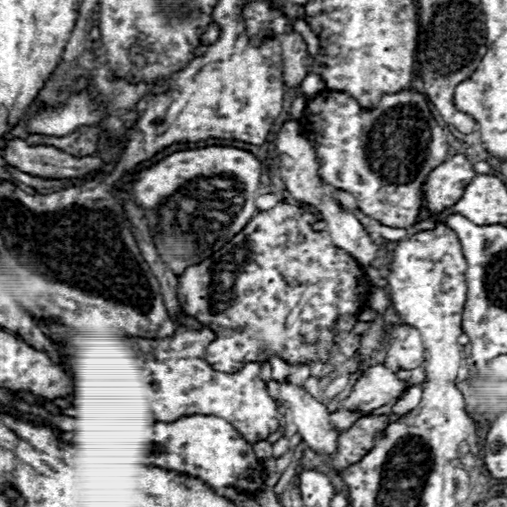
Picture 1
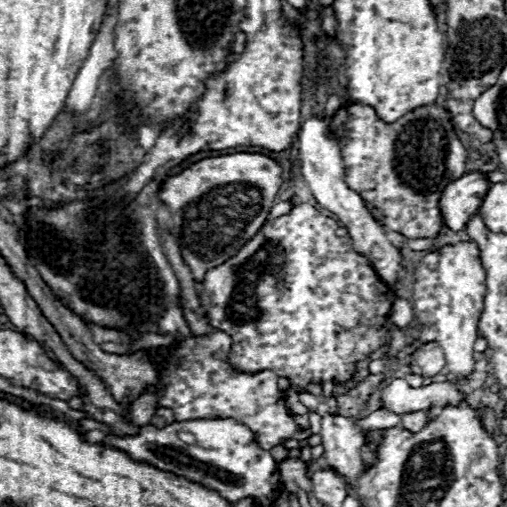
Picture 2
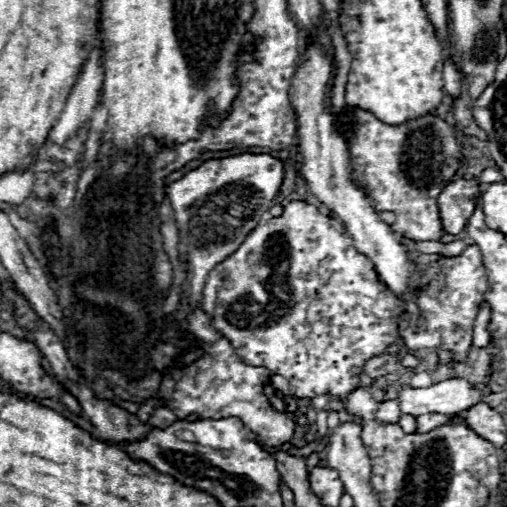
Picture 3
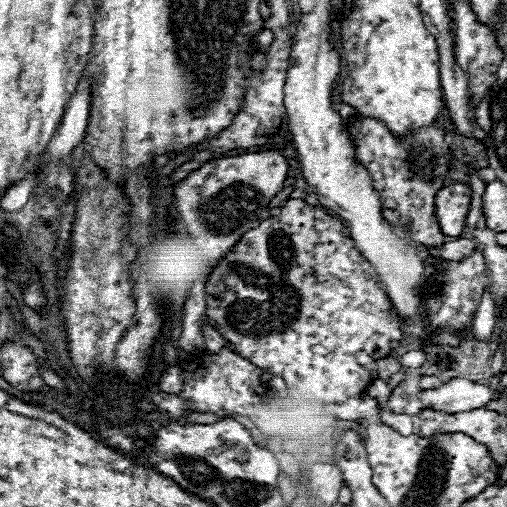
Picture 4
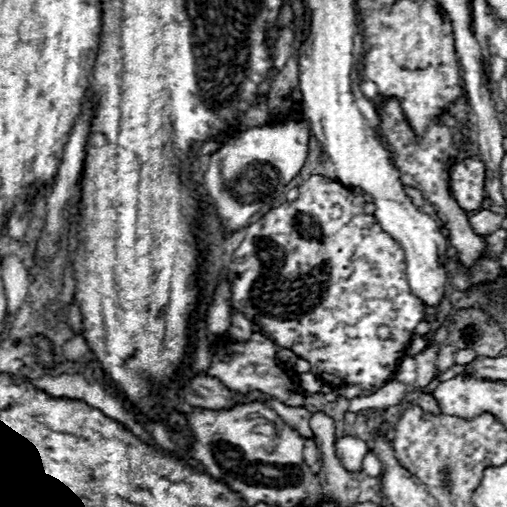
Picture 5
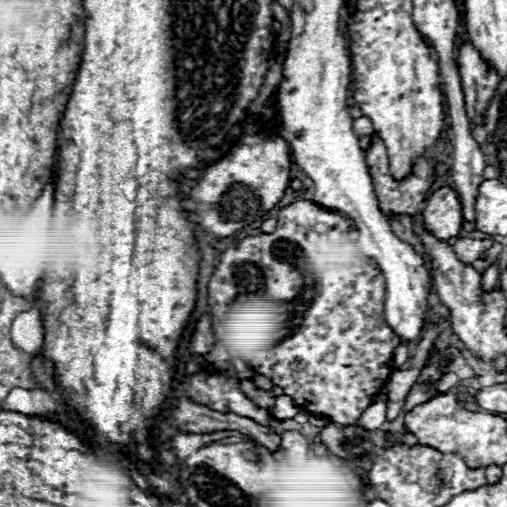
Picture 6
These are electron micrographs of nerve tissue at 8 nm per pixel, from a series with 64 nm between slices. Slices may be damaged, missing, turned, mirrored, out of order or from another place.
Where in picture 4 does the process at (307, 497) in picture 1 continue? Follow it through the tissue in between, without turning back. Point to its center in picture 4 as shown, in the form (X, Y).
(326, 480)

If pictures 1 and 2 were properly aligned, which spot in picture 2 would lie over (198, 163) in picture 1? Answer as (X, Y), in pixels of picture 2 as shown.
(220, 168)

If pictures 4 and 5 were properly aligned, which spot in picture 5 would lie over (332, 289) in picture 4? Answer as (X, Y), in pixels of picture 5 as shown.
(354, 265)

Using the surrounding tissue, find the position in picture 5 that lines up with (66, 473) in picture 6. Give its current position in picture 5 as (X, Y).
(93, 456)

